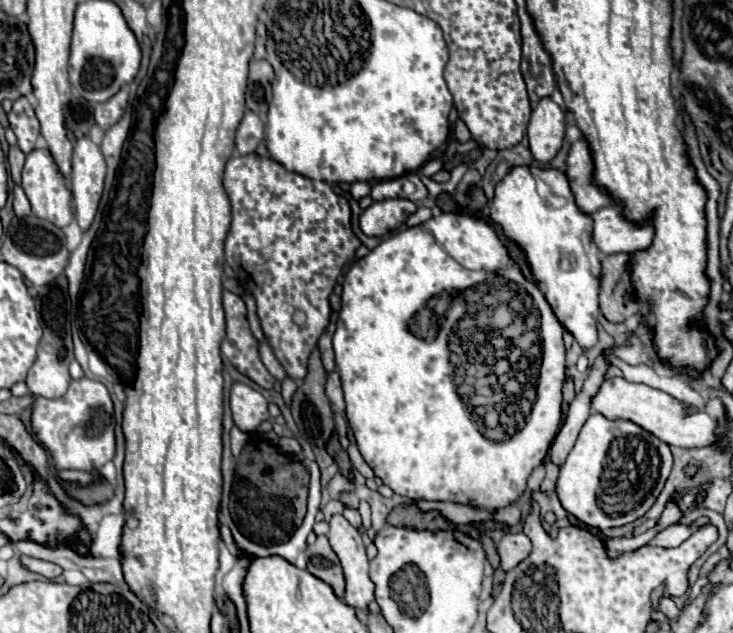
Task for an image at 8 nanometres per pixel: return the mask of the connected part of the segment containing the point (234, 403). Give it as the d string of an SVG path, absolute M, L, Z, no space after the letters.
M242 382L232 384L230 408L232 408L232 418L236 428L240 428L246 434L254 432L260 426L260 422L268 420L266 398Z

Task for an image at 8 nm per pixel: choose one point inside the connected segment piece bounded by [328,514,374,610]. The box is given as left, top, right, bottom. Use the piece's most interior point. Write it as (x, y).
(345, 540)

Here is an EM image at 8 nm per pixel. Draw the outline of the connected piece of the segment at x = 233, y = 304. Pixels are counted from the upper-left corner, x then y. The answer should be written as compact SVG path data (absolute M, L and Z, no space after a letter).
M224 290L224 312L226 312L226 338L222 342L222 354L232 362L232 366L246 374L262 388L272 388L274 378L266 370L258 354L258 342L250 332L246 318L246 304L240 296Z

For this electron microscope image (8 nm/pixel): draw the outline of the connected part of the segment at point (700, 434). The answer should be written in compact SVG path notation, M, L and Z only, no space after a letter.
M624 378L604 380L590 406L594 412L606 416L608 420L630 420L670 446L682 446L682 448L708 446L716 440L714 434L716 422L704 410L688 406L662 390L650 388L646 384L632 384Z

